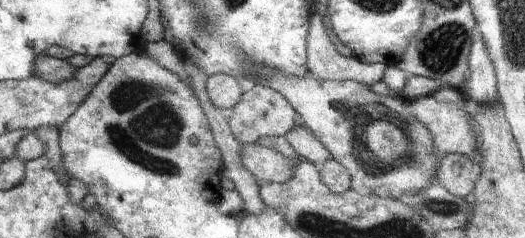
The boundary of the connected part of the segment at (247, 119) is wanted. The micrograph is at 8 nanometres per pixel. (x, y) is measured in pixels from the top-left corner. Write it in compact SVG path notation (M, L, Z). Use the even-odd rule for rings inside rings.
M253 87L243 93L241 100L227 113L230 131L242 145L256 144L265 136L284 137L293 126L300 123L293 106L272 88Z

